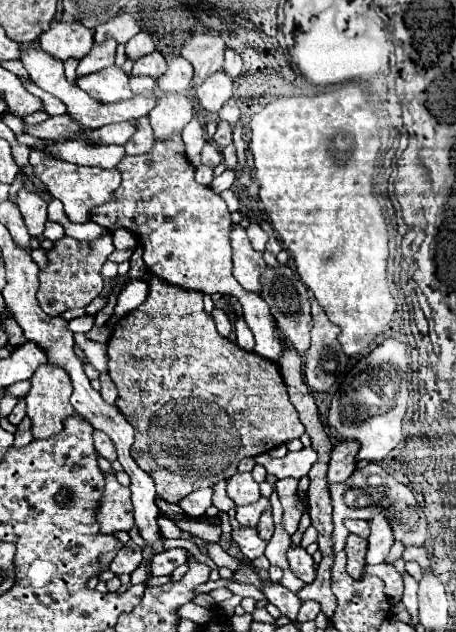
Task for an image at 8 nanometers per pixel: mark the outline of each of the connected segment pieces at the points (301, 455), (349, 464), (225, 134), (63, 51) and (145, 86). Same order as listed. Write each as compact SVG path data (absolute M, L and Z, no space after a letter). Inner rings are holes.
M313 448L287 452L285 458L271 458L269 454L255 456L255 462L263 464L269 474L275 474L277 478L297 478L297 480L309 474L315 460L317 460L317 452Z
M345 440L339 442L333 452L331 452L331 462L329 462L329 484L333 482L345 482L353 470L355 470L355 462L357 462L357 442L353 440Z
M219 122L219 126L217 126L217 132L215 132L215 136L213 136L213 140L215 140L215 144L217 146L221 146L221 148L225 148L227 144L231 144L231 126L229 126L229 122Z
M53 20L49 30L39 36L39 44L45 52L53 54L57 60L81 60L93 46L93 30L81 22Z
M131 76L131 90L133 92L143 92L143 90L155 90L155 80L153 78L137 78L137 76Z

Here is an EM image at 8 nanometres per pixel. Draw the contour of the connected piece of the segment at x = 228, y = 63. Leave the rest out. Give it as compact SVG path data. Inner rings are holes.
M231 48L225 50L223 70L225 70L231 78L237 78L237 76L241 74L241 56L239 56L235 50L231 50Z

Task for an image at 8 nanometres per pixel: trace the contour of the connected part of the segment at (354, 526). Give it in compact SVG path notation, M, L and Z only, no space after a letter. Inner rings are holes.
M345 520L345 526L347 526L353 534L357 534L357 536L361 536L361 538L367 538L367 536L369 536L369 522L367 522L367 520Z

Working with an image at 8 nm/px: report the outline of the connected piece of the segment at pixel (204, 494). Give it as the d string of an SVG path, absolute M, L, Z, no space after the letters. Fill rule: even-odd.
M199 488L189 496L185 496L178 505L188 516L199 518L211 506L211 496L213 496L213 488Z

